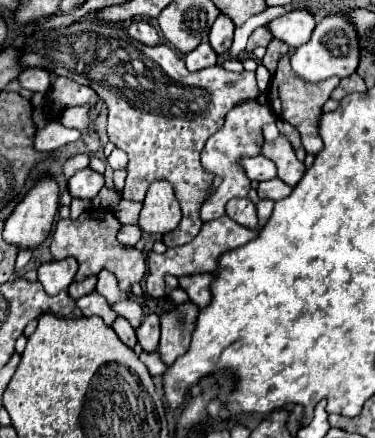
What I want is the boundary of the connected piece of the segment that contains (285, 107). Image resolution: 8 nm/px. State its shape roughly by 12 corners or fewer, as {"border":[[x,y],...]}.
{"border":[[278,60],[268,106],[320,152],[318,120],[340,78],[306,82],[292,66]]}

